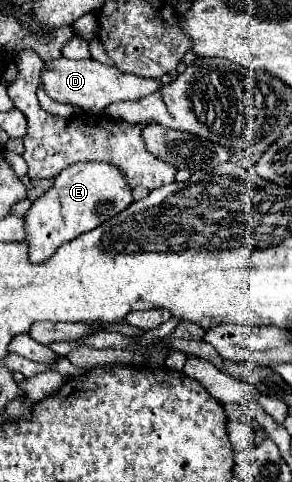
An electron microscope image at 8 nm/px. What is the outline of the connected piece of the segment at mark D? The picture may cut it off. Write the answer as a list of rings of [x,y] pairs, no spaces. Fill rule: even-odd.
[[[65,57],[49,61],[45,65],[45,69],[41,71],[41,83],[51,99],[55,99],[59,103],[77,105],[85,111],[101,111],[107,105],[117,103],[117,101],[137,101],[163,87],[163,83],[159,79],[145,79],[145,77],[137,77],[131,73],[123,73],[117,67],[99,63],[95,59],[71,61]]]

